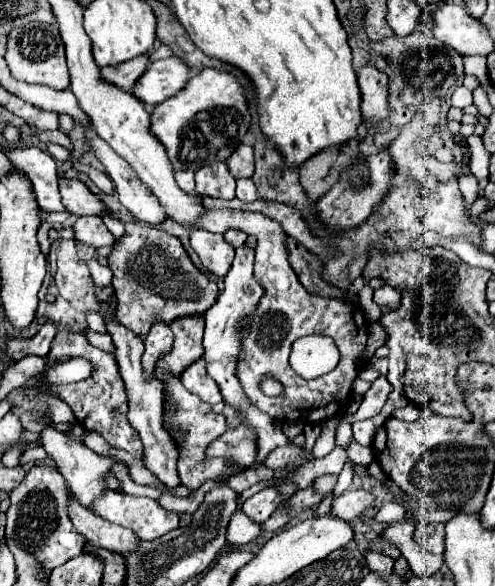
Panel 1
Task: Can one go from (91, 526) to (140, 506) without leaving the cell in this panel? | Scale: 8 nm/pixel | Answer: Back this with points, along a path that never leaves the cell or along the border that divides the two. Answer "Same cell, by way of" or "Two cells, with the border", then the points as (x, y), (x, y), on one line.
Two cells, with the border (90, 509), (96, 516), (102, 517), (104, 520), (109, 521), (109, 523), (130, 529), (136, 535), (136, 538), (140, 540)

